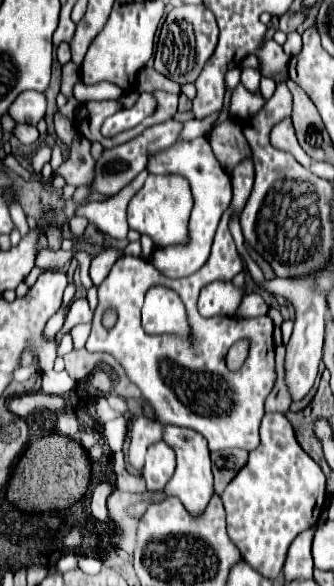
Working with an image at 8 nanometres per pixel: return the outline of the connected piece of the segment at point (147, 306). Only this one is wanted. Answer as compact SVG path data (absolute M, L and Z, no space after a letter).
M154 286L148 290L142 306L142 326L148 334L190 336L186 308L180 296L166 286Z

